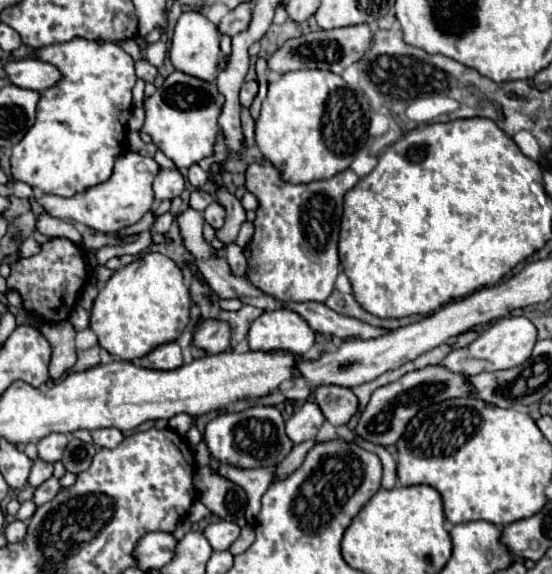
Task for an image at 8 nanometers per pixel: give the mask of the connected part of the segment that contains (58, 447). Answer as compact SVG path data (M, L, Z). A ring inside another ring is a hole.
M48 434L38 442L38 458L46 462L58 462L68 444L66 434Z

